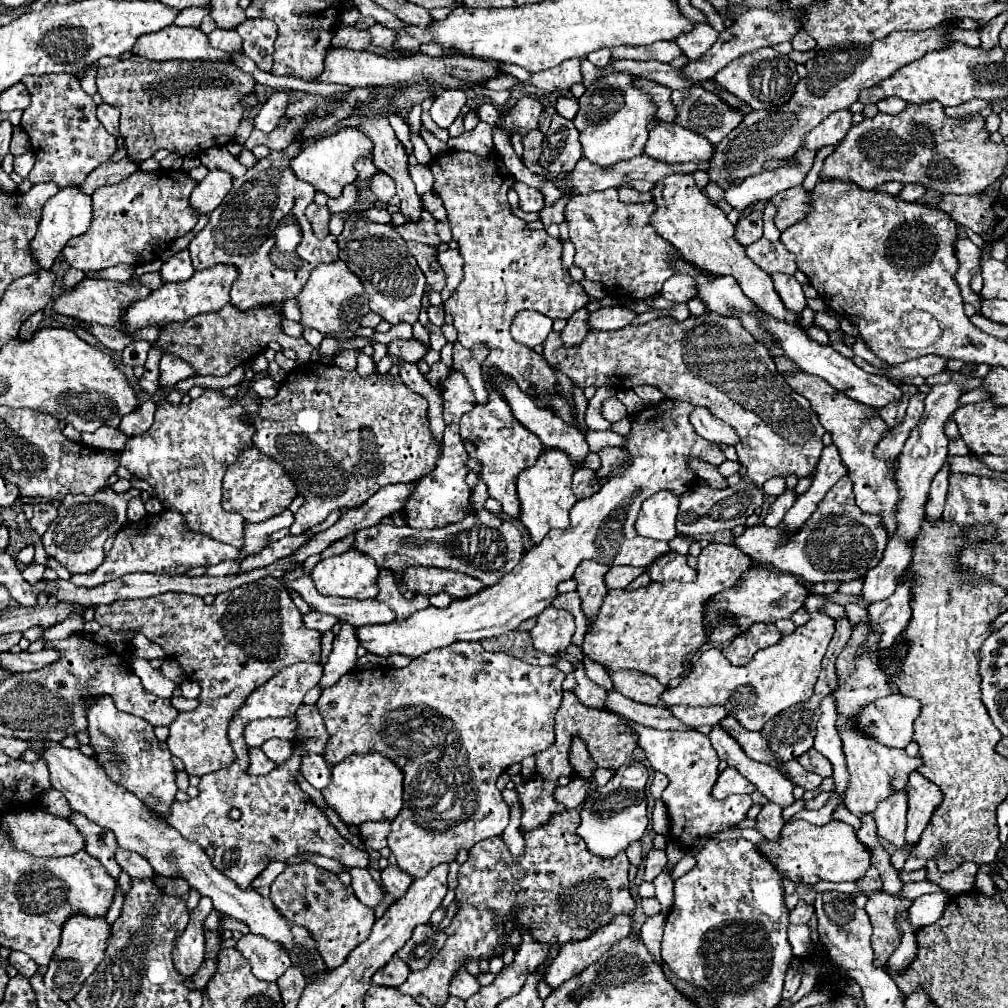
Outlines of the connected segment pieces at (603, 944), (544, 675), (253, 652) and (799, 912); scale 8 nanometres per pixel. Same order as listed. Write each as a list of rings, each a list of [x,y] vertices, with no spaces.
[[[615,915],[609,925],[597,927],[587,939],[565,943],[553,963],[547,967],[545,981],[557,989],[567,979],[579,975],[583,969],[593,965],[601,955],[605,955],[617,941],[625,939],[631,933],[633,917],[631,915]]]
[[[459,641],[455,645],[443,647],[443,649],[431,649],[423,657],[413,659],[405,669],[393,669],[393,667],[377,667],[377,669],[355,669],[347,675],[343,675],[335,685],[323,689],[317,707],[319,713],[325,721],[327,733],[331,735],[327,749],[325,749],[325,761],[329,765],[337,765],[351,753],[365,753],[365,751],[379,751],[385,753],[391,761],[395,761],[403,773],[405,773],[405,795],[403,795],[403,809],[393,821],[393,829],[389,833],[389,849],[397,857],[397,865],[401,871],[405,871],[411,877],[423,877],[433,869],[435,865],[447,861],[451,863],[457,857],[459,849],[471,849],[475,843],[487,839],[487,837],[497,837],[503,833],[503,829],[509,823],[509,805],[503,801],[501,793],[497,793],[495,781],[497,777],[511,765],[521,763],[525,757],[535,755],[555,743],[555,711],[561,705],[561,683],[565,679],[565,673],[555,669],[555,667],[535,667],[529,663],[523,663],[517,657],[505,655],[505,653],[491,653],[481,647],[479,641]]]
[[[263,577],[253,583],[245,583],[231,591],[215,595],[213,605],[205,605],[199,595],[189,593],[163,593],[159,597],[149,599],[125,599],[113,601],[107,605],[95,607],[95,621],[101,627],[109,627],[115,633],[143,633],[149,641],[155,641],[163,647],[167,657],[179,661],[187,679],[197,681],[201,685],[199,707],[189,713],[179,713],[169,727],[167,747],[173,755],[177,755],[185,771],[189,775],[205,775],[217,769],[227,767],[235,755],[227,741],[227,727],[233,721],[235,713],[243,707],[247,697],[263,683],[267,683],[279,669],[297,663],[297,661],[321,661],[321,635],[315,629],[307,629],[303,623],[303,615],[295,607],[287,589],[283,589],[277,577]]]
[[[799,899],[797,907],[789,911],[789,921],[791,923],[807,923],[813,915],[813,905],[807,905],[803,899]]]

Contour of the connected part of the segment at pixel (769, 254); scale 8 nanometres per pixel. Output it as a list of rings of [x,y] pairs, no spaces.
[[[761,237],[759,241],[745,247],[745,253],[755,265],[759,265],[769,275],[773,275],[773,273],[793,275],[797,271],[795,255],[791,255],[781,241],[773,243],[773,241]]]

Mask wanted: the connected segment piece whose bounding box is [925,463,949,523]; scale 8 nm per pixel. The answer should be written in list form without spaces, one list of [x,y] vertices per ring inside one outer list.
[[[945,463],[943,469],[935,475],[933,483],[931,483],[931,493],[929,493],[929,501],[927,501],[927,521],[937,523],[941,519],[943,513],[943,505],[945,505],[945,495],[947,495],[947,477],[949,477],[949,465]]]

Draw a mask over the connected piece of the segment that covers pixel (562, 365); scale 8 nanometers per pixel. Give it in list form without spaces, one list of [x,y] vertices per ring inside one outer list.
[[[703,313],[701,317],[689,317],[685,321],[659,317],[645,325],[631,325],[617,331],[591,329],[579,349],[565,349],[559,333],[553,331],[543,347],[543,357],[549,361],[549,365],[563,371],[581,389],[589,385],[610,385],[622,390],[634,389],[637,385],[653,385],[669,399],[683,399],[691,405],[707,407],[715,417],[735,429],[739,437],[739,443],[735,445],[739,463],[745,467],[747,477],[757,487],[763,487],[767,479],[777,475],[793,473],[797,477],[805,477],[819,461],[823,449],[821,437],[825,429],[819,423],[813,405],[801,393],[791,389],[787,377],[777,371],[769,349],[757,343],[755,337],[743,329],[739,319],[725,319],[713,313]]]

